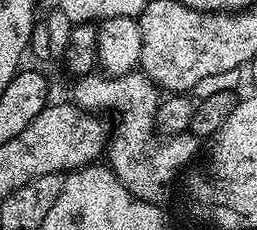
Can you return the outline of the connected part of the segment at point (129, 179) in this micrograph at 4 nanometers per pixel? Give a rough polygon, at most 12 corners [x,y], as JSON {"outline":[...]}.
{"outline":[[142,71],[77,76],[71,100],[121,113],[106,164],[130,195],[167,206],[201,138],[156,141],[162,93]]}

